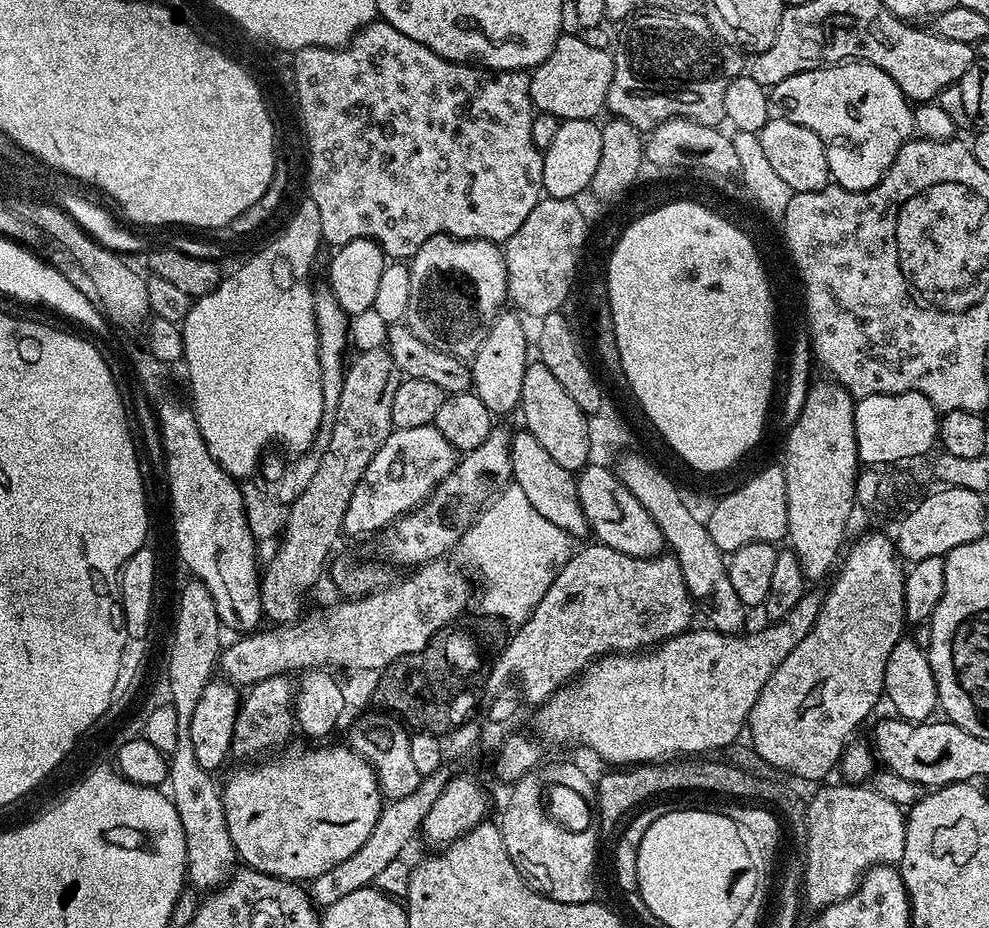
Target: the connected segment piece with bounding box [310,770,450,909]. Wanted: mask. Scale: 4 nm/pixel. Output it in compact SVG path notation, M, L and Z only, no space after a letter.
M441 770L423 777L414 794L406 794L406 798L387 801L378 814L378 822L374 822L374 830L370 830L370 838L362 842L362 846L350 858L338 862L334 870L326 870L326 874L318 874L318 878L310 881L310 895L313 904L321 909L328 908L338 898L346 898L346 894L354 894L354 890L362 890L377 883L376 879L399 858L404 847L421 831L421 824L434 806L438 796L442 794L450 776Z

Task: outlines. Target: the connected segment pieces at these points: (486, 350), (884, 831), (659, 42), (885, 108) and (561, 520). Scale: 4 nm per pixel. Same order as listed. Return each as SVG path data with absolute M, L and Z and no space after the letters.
M501 311L490 334L486 334L482 346L470 360L472 388L493 414L517 411L522 398L522 378L526 378L530 363L530 336L524 333L525 321L515 311L508 311Z
M839 783L829 788L817 787L806 804L802 896L812 910L825 908L849 896L860 885L860 877L877 864L899 865L906 846L906 812L901 805L880 796L870 786Z
M656 10L648 14L652 16L640 15L633 15L630 22L623 25L625 28L620 36L620 45L615 45L616 65L614 78L610 82L607 111L613 117L624 119L644 134L651 132L659 124L677 118L693 120L699 124L719 125L719 120L725 119L726 86L730 86L732 79L745 71L745 57L731 44L717 38L707 19L699 11Z
M841 62L838 64L830 64L822 68L815 68L809 72L799 72L798 74L794 74L790 78L778 82L775 88L771 89L770 100L774 105L775 111L779 113L779 115L785 116L790 122L798 122L798 126L806 126L806 130L814 130L814 134L818 134L818 138L826 150L826 162L828 163L829 177L831 177L835 183L843 186L846 190L858 190L861 192L862 190L870 190L874 187L874 185L886 174L886 170L890 170L890 166L894 162L894 158L898 154L901 146L904 145L907 140L913 139L915 132L912 131L914 131L915 128L920 131L917 133L919 133L921 137L929 140L947 140L953 135L952 131L954 131L954 125L950 118L950 114L946 114L946 110L942 110L939 103L928 102L923 106L917 107L920 109L917 110L915 116L915 114L912 113L913 105L910 103L908 97L902 94L902 90L894 82L894 78L890 78L890 74L878 70L878 66L863 62Z
M526 430L512 432L512 480L514 484L522 488L527 501L538 510L542 517L549 522L554 522L559 530L568 533L572 538L588 536L590 529L588 519L584 517L584 511L578 498L574 474L563 466L558 466L554 458L545 448L538 443L538 438Z

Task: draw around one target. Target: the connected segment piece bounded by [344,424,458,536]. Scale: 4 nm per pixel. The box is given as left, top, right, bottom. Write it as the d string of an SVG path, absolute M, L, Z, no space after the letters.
M432 424L398 428L391 432L382 442L378 454L366 466L366 474L362 474L362 482L354 490L354 498L350 498L350 506L346 510L344 532L352 536L373 534L405 516L408 512L420 507L442 482L456 469L458 450Z

